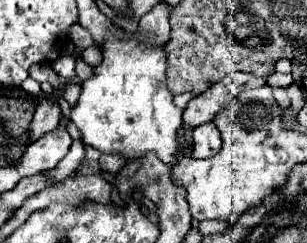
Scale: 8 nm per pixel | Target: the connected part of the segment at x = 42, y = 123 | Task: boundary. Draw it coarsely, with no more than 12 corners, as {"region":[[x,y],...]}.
{"region":[[42,99],[28,125],[30,141],[60,123],[58,103]]}

